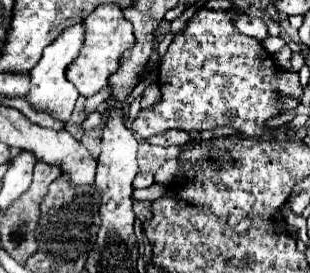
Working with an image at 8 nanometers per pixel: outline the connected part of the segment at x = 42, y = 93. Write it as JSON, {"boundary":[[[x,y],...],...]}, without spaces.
{"boundary":[[[74,24],[70,28],[66,28],[52,44],[50,48],[44,50],[42,60],[30,70],[30,92],[24,96],[24,100],[38,112],[46,112],[52,118],[60,120],[60,122],[68,122],[74,110],[74,104],[78,100],[78,90],[74,88],[74,84],[70,84],[66,80],[66,66],[78,56],[80,46],[84,40],[84,26],[82,24]]]}

